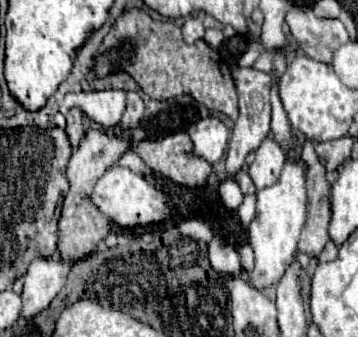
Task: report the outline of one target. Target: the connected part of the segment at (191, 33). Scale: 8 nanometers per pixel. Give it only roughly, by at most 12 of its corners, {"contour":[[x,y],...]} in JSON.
{"contour":[[189,17],[183,25],[183,41],[191,45],[203,39],[201,17]]}

